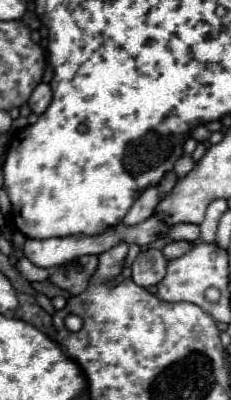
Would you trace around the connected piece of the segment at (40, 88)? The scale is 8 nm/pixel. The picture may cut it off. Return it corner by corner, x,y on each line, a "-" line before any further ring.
39,83
39,85
35,87
35,91
31,93
31,97
29,97
29,107
31,107
33,113
41,115
41,113
49,107
51,99
53,99
51,87
49,87
47,83

